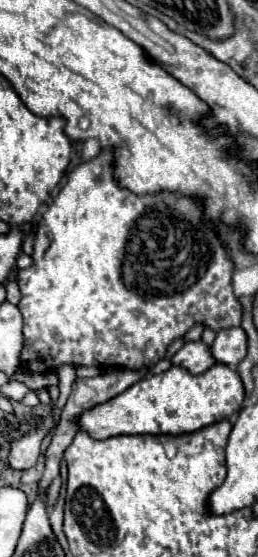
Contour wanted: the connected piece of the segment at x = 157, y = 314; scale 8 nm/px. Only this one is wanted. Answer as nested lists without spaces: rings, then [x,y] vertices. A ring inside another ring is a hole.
[[[102,150],[94,160],[84,162],[76,166],[68,174],[66,186],[58,192],[58,196],[48,204],[48,208],[42,214],[42,220],[36,228],[36,240],[34,240],[34,254],[32,254],[32,266],[18,272],[18,286],[22,292],[22,300],[18,304],[22,318],[24,318],[24,346],[20,354],[20,370],[24,374],[46,374],[54,372],[60,366],[68,364],[74,368],[80,366],[96,366],[96,368],[150,368],[158,360],[162,360],[166,348],[176,340],[182,338],[192,326],[202,324],[214,332],[220,332],[224,328],[240,326],[242,308],[236,296],[232,294],[232,272],[234,266],[226,256],[226,250],[222,248],[214,224],[204,216],[202,206],[194,198],[178,198],[170,192],[160,192],[156,196],[136,196],[124,188],[120,188],[112,178],[112,152]]]

